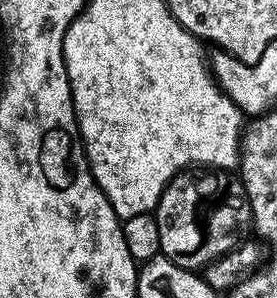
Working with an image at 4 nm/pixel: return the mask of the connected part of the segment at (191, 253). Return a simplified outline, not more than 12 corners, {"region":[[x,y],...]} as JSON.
{"region":[[192,167],[155,204],[160,254],[202,270],[253,229],[234,172]]}

